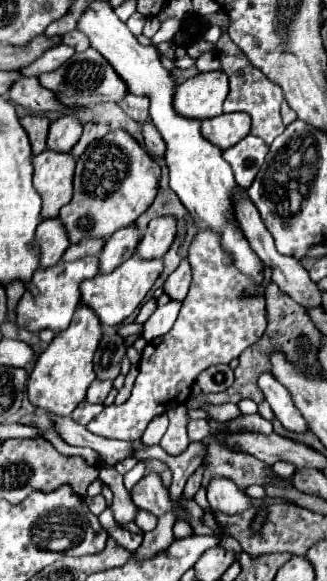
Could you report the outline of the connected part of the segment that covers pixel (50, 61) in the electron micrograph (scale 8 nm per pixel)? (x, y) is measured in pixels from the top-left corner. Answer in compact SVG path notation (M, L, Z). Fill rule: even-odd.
M59 44L55 48L49 48L41 58L37 58L35 62L31 62L29 66L21 68L19 72L23 76L39 76L43 72L49 72L49 70L55 70L59 68L65 60L69 60L71 56L75 54L75 50L71 46L65 46L65 44Z

